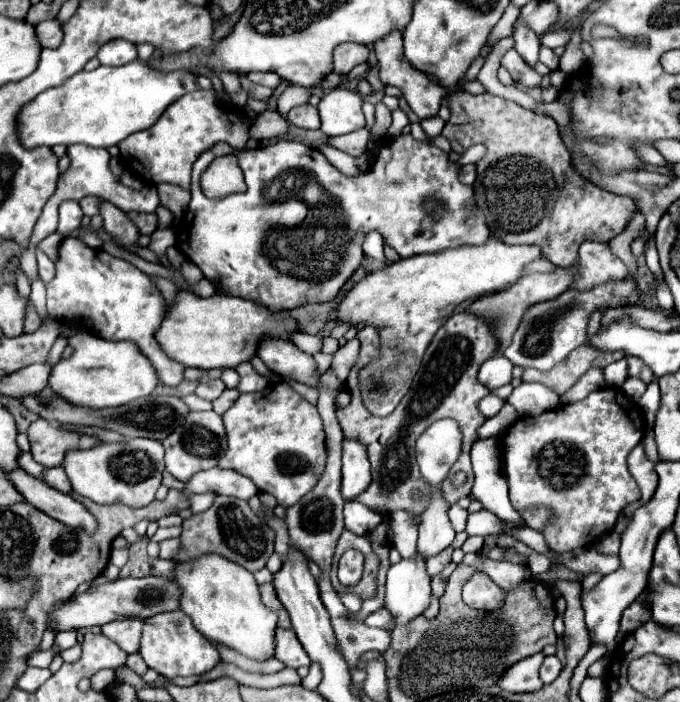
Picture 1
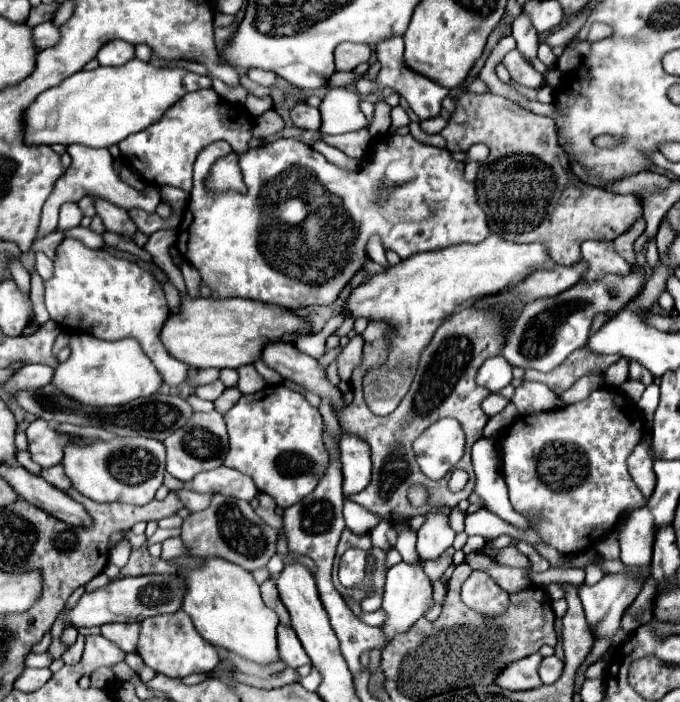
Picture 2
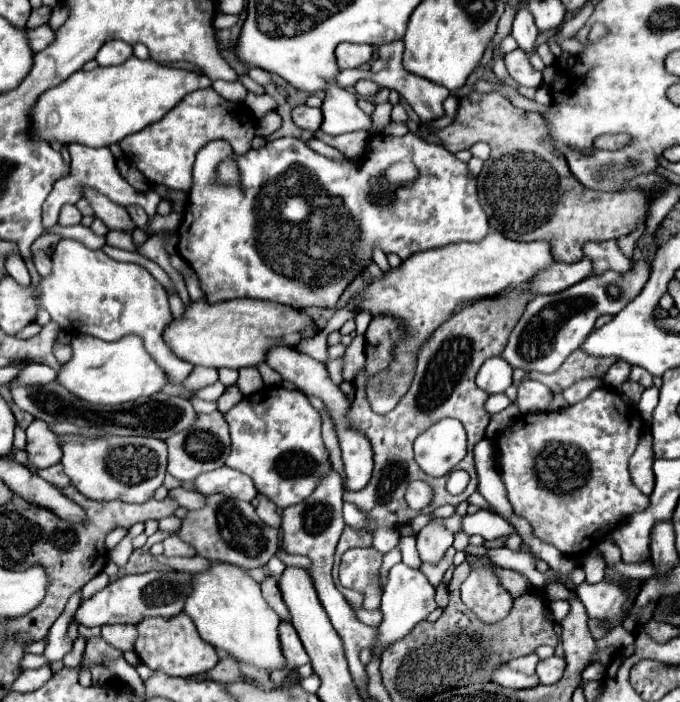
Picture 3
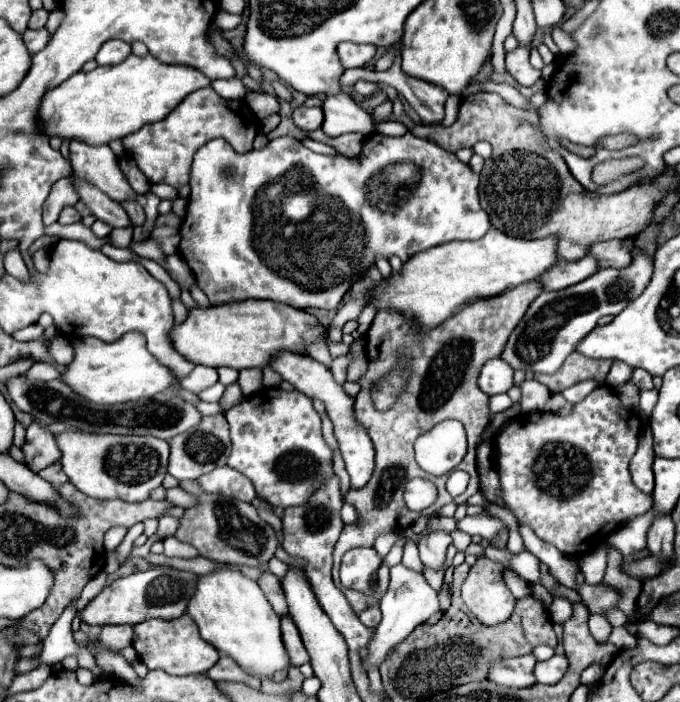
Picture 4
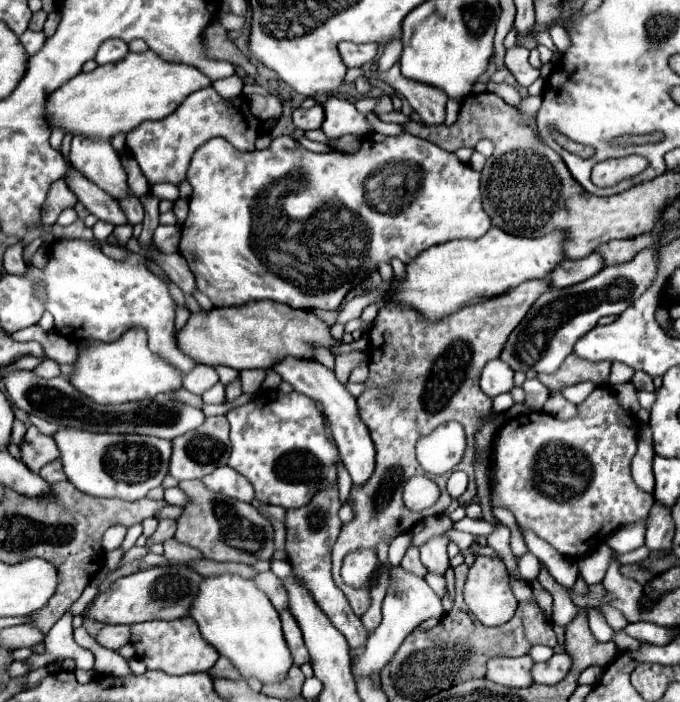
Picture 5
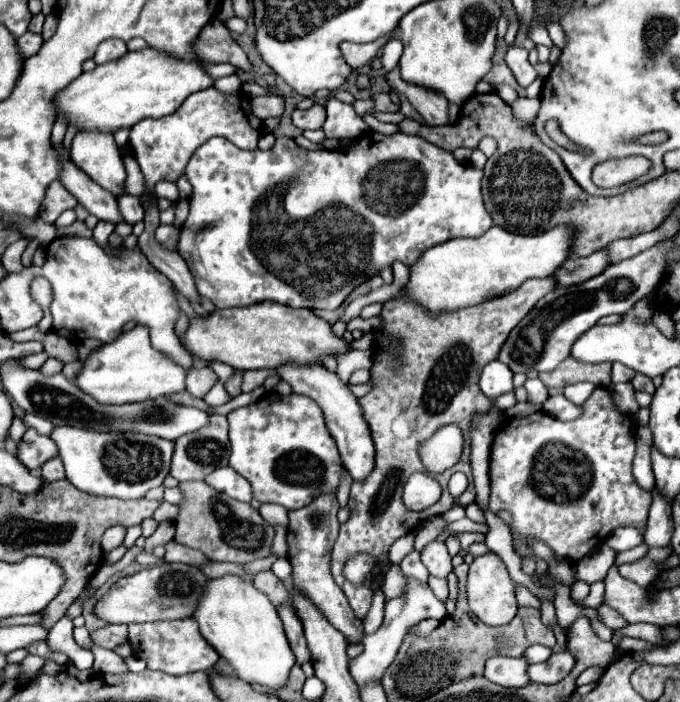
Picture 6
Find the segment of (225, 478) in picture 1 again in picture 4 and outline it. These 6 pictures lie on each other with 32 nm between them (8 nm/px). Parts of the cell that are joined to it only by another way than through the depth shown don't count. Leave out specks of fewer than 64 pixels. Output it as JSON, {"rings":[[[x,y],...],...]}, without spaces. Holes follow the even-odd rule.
{"rings":[[[220,466],[208,474],[202,474],[198,478],[198,484],[204,492],[218,492],[228,498],[238,498],[242,502],[252,502],[256,498],[252,482],[230,466]]]}

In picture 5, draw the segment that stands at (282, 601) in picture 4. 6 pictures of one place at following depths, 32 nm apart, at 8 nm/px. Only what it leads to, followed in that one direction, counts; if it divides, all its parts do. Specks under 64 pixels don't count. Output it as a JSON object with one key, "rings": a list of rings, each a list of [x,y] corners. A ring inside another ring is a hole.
{"rings":[[[260,572],[256,578],[254,578],[256,586],[268,596],[268,600],[272,602],[272,606],[282,612],[288,608],[288,596],[286,596],[286,588],[284,588],[284,582],[274,576],[272,572]]]}

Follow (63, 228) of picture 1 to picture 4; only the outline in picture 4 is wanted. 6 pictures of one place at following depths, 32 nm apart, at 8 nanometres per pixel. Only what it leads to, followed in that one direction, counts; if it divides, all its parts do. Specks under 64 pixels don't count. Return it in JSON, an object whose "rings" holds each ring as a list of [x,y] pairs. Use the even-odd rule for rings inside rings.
{"rings":[[[66,206],[60,212],[60,218],[58,218],[60,224],[74,224],[74,222],[80,222],[80,220],[82,220],[82,216],[78,214],[78,210],[74,206]]]}

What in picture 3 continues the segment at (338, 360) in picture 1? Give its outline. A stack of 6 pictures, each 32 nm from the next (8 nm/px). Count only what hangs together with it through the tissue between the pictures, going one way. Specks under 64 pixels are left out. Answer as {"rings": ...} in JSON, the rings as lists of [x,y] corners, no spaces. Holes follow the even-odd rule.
{"rings":[[[354,336],[350,346],[346,348],[344,356],[342,356],[342,374],[344,380],[354,380],[354,374],[364,366],[364,338],[362,336]]]}

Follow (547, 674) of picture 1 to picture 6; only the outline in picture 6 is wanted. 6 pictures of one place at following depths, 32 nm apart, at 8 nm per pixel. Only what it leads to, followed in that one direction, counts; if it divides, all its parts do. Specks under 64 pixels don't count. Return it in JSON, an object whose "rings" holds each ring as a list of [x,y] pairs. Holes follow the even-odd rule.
{"rings":[[[564,650],[560,654],[552,654],[542,664],[532,664],[528,668],[528,672],[530,672],[530,680],[532,682],[538,682],[538,684],[556,684],[556,682],[560,682],[562,678],[568,676],[572,666],[574,666],[574,656],[568,650]]]}

